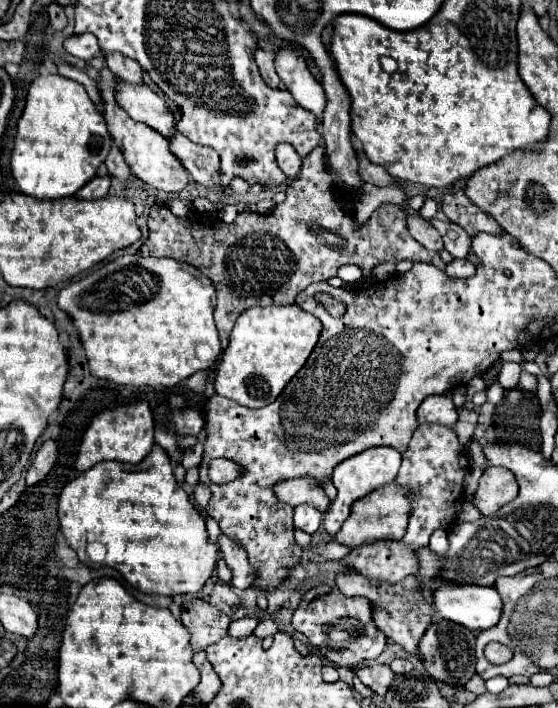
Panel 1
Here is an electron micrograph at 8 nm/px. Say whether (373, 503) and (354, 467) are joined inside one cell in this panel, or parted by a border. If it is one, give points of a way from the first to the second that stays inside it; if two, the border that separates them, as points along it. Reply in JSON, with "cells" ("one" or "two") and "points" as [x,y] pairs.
{"cells":"two","points":[[342,527],[343,523],[349,518],[349,515],[351,515],[352,506],[359,499],[362,499],[365,495],[372,493],[383,485],[395,482]]}

